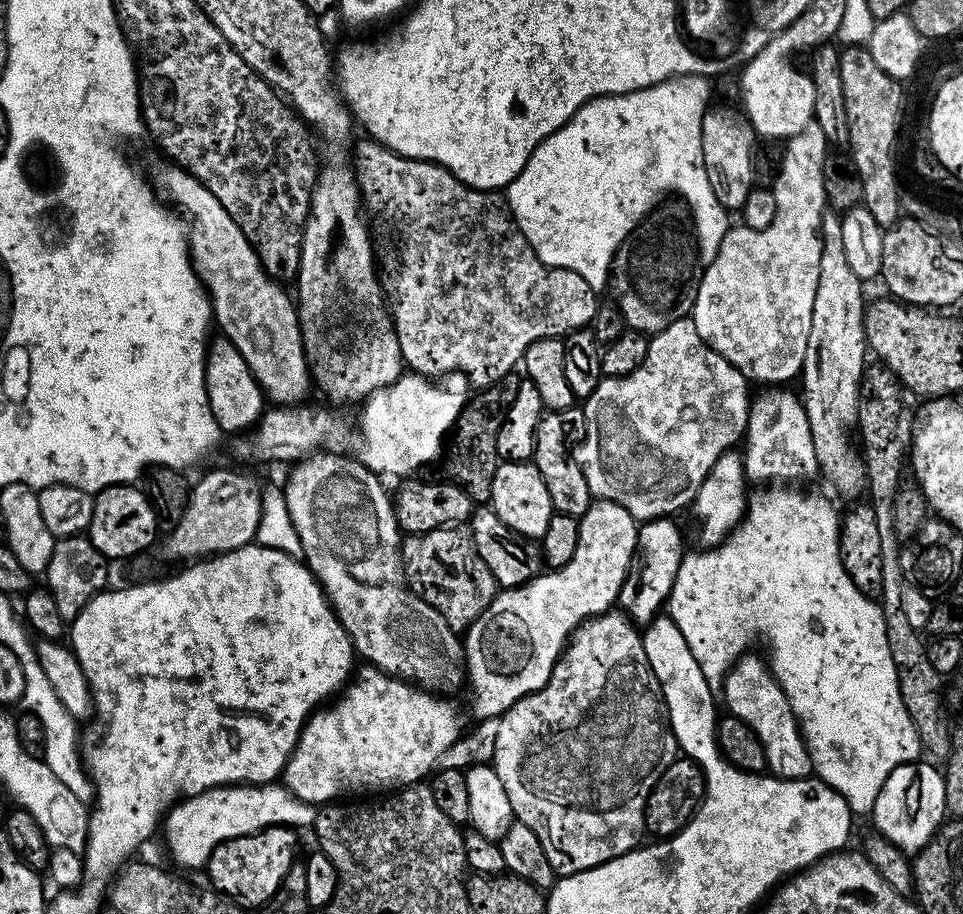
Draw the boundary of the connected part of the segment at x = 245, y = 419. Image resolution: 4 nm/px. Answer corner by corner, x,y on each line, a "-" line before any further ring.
226,337
216,338
209,343
205,353
204,385
207,390
207,402
221,433
244,432
260,419
266,408
266,398
240,352

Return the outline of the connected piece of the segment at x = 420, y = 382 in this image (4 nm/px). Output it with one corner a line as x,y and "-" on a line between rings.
406,372
403,373
392,385
384,386
373,391
373,393
367,396
363,403
363,406
365,406
360,416
360,432
359,428
358,431
353,430
352,433
349,434
348,438
341,443
340,451
352,453
355,456
355,459
359,460
360,464
367,466
368,469
380,476
386,476
386,474
388,474
390,476
405,475
404,477
407,477
412,474
410,472
418,469
430,460
435,461
443,449
445,436
451,431
451,427
455,424
458,414
461,412
466,403
466,396
463,396
463,394
454,386
450,386
446,389
432,383
434,382
429,377
426,377
421,373
410,372
409,374
409,372

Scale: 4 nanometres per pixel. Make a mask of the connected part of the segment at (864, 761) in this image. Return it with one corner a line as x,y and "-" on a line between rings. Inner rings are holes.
764,486
747,497
746,511
739,524
729,532
726,539
714,548
695,550
684,561
681,559
675,565
676,577
674,586
670,590
666,601
666,614
682,630
682,638
686,638
686,646
690,646
690,654
694,654
694,662
704,675
705,685
719,685
723,681
727,671
736,663
738,657
745,651
744,648
751,640
759,636
768,639
769,652
766,652
766,660
772,669
772,674
782,686
790,706
794,710
796,720
800,723
800,732
804,736
804,744
812,759
813,773
824,783
829,784
834,791
842,794
844,801
853,813
871,813
882,790
883,783
895,767
915,761
921,755
920,739
916,733
914,722
906,710
906,706
900,697
898,686
898,674
894,670
894,658
890,658
890,646
886,642
886,622
884,621
884,609
873,597
862,594
858,586
846,574
844,563
840,557
840,522
841,513
836,513
836,508
824,496
803,496
795,492
792,486

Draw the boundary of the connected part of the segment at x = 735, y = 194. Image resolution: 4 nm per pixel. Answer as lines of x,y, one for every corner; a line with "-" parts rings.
709,107
702,118
702,158
706,166
708,175
708,187
728,208
743,209
749,192
754,187
752,181
752,143
757,143
758,137
752,131
752,125
749,124
747,116
743,111
732,108

